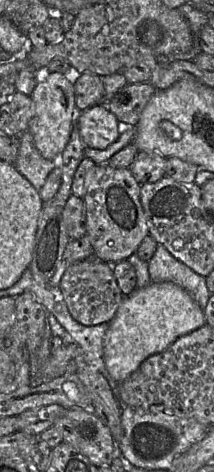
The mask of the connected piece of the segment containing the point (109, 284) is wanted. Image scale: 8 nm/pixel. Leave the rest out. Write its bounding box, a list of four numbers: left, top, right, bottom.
[59,257,124,326]

